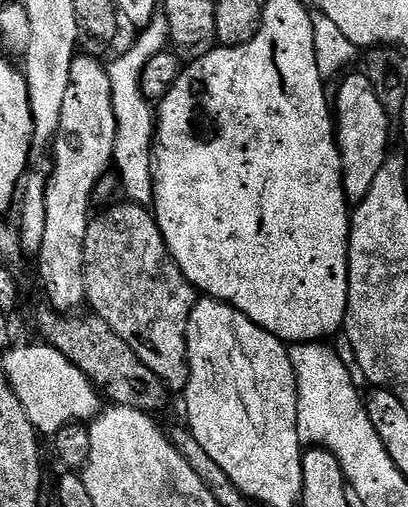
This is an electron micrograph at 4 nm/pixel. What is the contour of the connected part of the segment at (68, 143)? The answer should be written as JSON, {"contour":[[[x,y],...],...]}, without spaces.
{"contour":[[[80,54],[70,66],[70,86],[66,90],[66,99],[62,101],[62,118],[58,118],[58,130],[50,145],[52,168],[48,172],[46,186],[46,230],[42,233],[42,246],[38,253],[40,259],[40,280],[44,283],[47,303],[56,311],[72,314],[79,304],[86,300],[86,282],[84,281],[84,247],[90,213],[94,208],[94,193],[98,182],[113,167],[114,138],[118,122],[114,118],[114,94],[110,94],[108,69],[92,54]]]}

